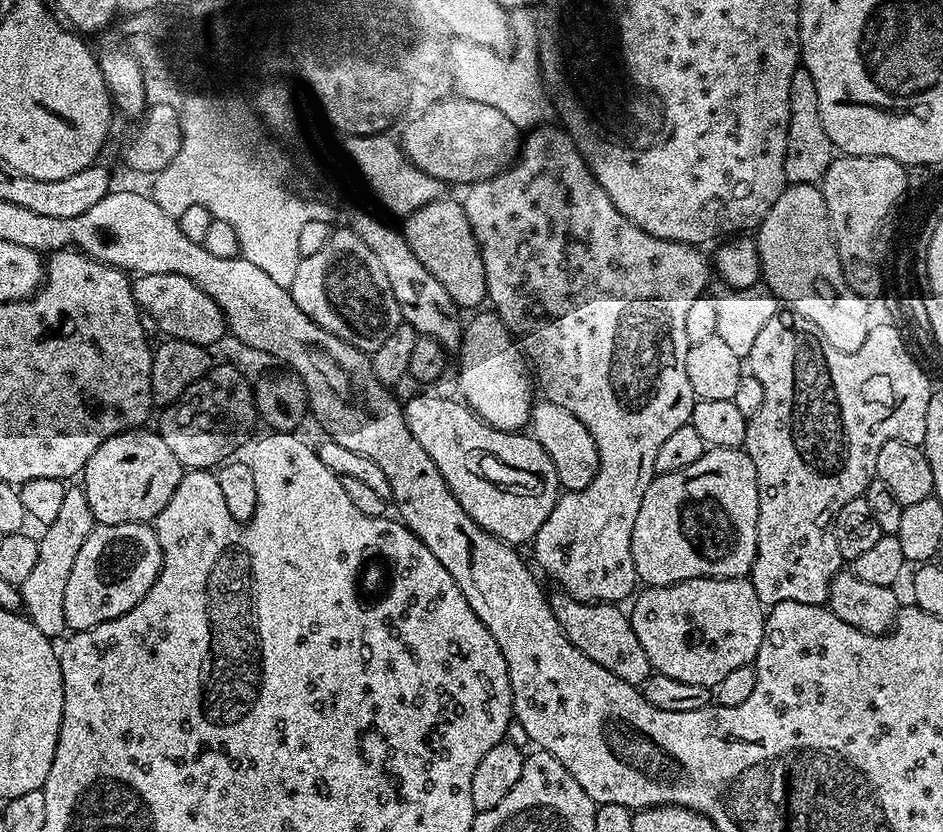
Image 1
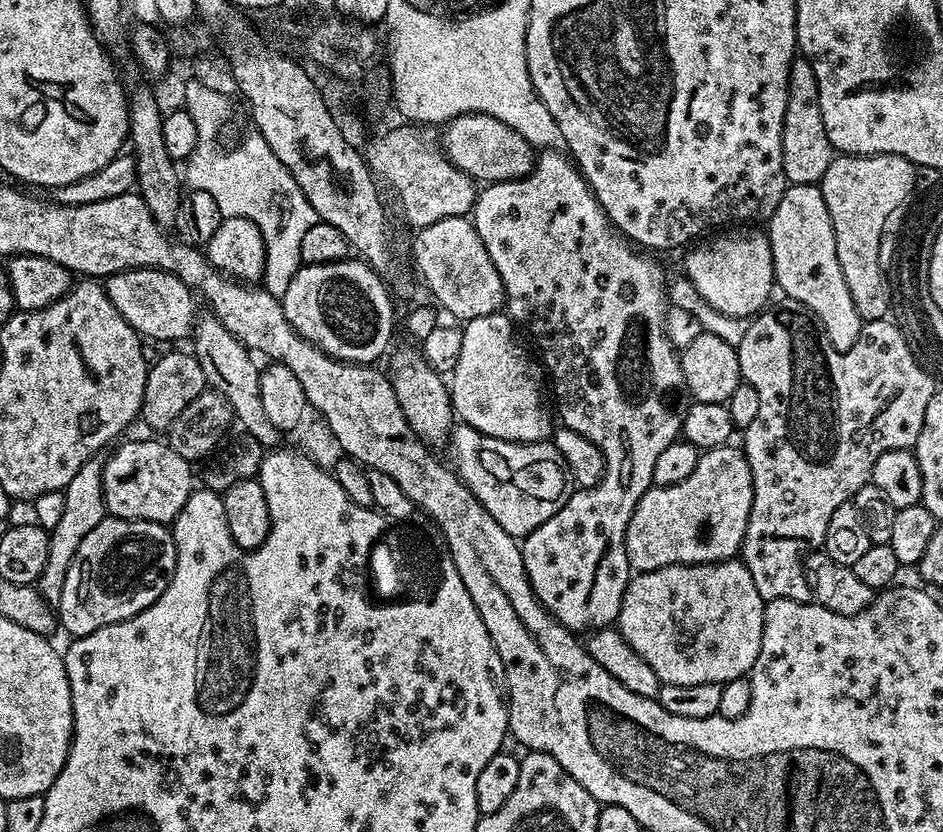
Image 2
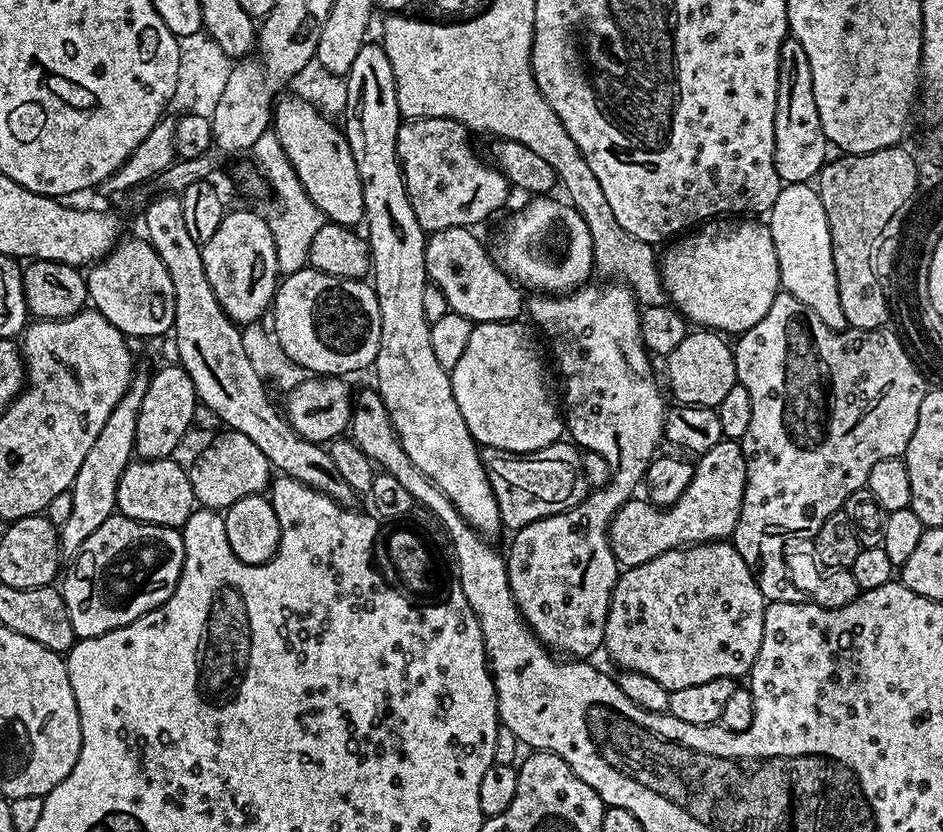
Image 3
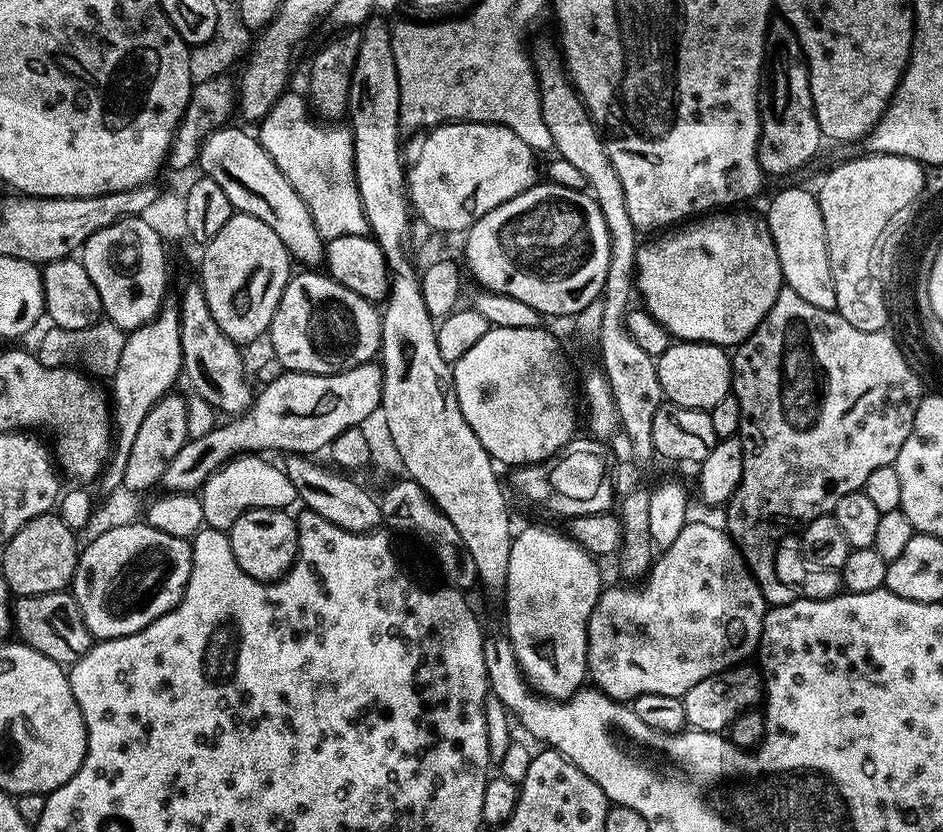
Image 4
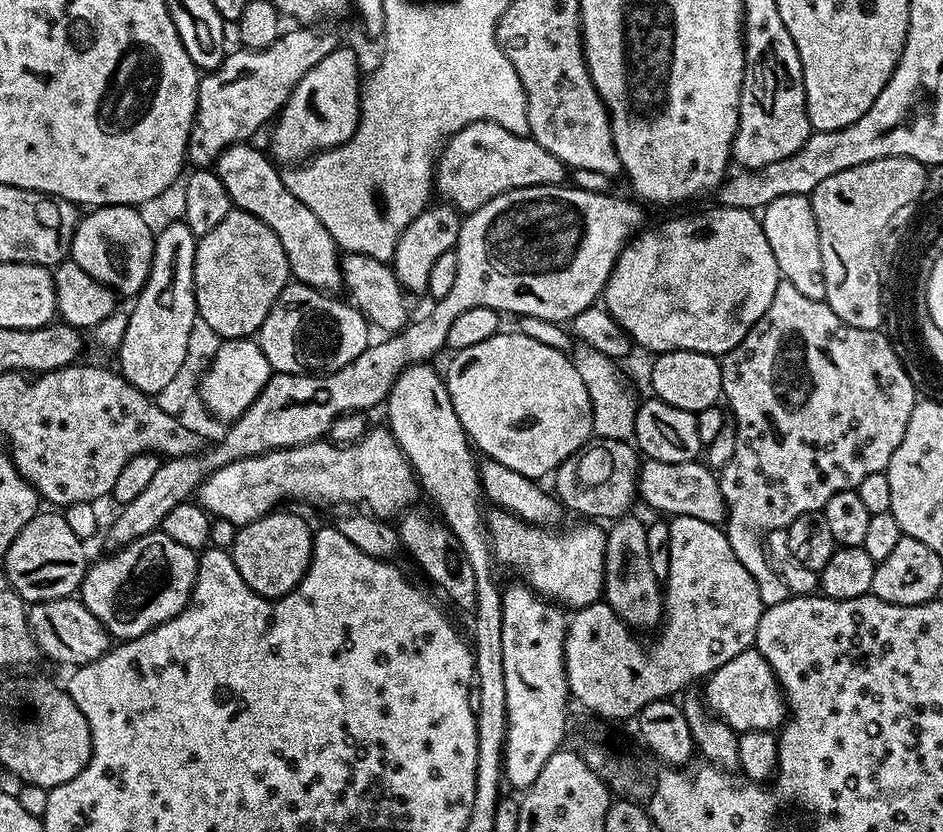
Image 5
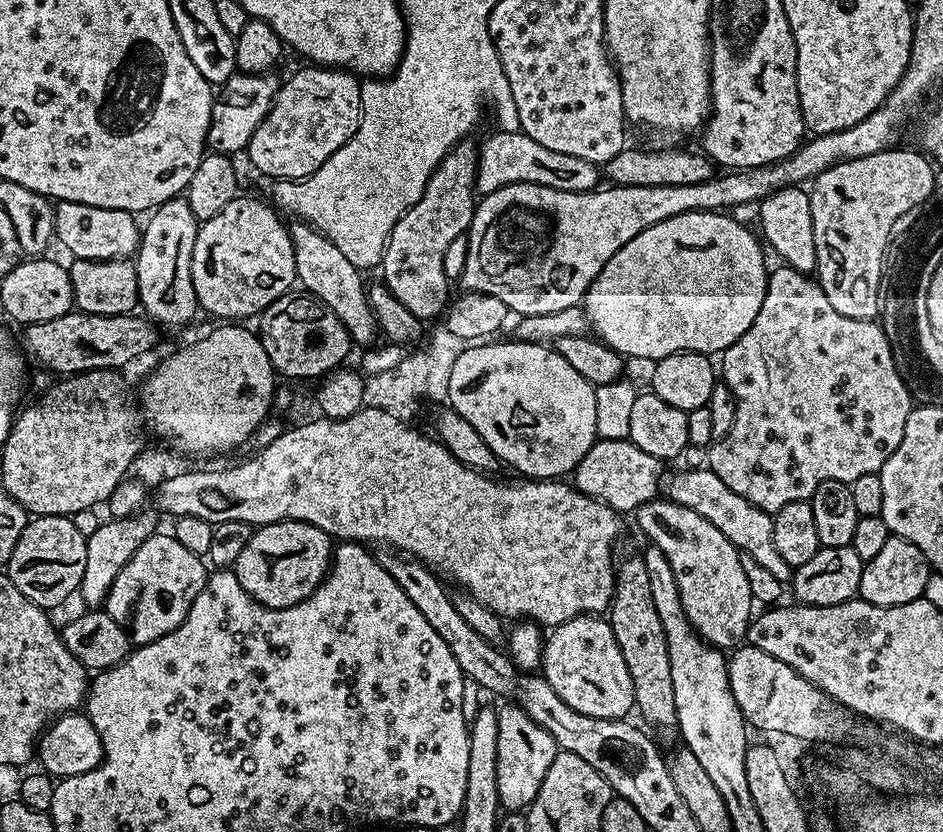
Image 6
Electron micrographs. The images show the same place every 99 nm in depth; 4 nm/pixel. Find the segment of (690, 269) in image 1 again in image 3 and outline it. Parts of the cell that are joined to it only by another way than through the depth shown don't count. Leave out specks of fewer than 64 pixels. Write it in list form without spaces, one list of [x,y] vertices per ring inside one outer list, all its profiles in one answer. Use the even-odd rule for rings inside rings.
[[[608,282],[605,288],[592,288],[593,286],[585,286],[575,292],[567,294],[536,294],[533,300],[529,299],[526,304],[527,315],[532,315],[531,323],[538,327],[544,328],[544,332],[548,335],[548,340],[552,343],[552,352],[556,355],[556,360],[560,363],[560,372],[564,375],[564,404],[562,400],[562,412],[566,417],[566,432],[570,437],[571,443],[579,446],[581,449],[593,448],[595,455],[601,461],[616,460],[616,473],[609,478],[608,484],[604,484],[600,489],[589,491],[586,499],[582,501],[577,508],[571,508],[565,512],[559,512],[553,516],[542,518],[538,522],[530,522],[526,526],[515,529],[512,545],[509,546],[508,552],[506,548],[506,559],[508,561],[508,577],[510,578],[510,590],[514,594],[514,602],[518,606],[518,610],[522,614],[522,618],[528,623],[528,629],[535,634],[537,638],[543,642],[545,648],[556,654],[563,654],[568,658],[592,658],[592,655],[598,653],[604,647],[604,635],[606,634],[606,618],[610,610],[610,602],[614,594],[614,586],[616,579],[621,574],[621,567],[616,563],[614,554],[610,550],[610,542],[608,541],[608,527],[612,521],[612,516],[616,513],[625,502],[633,499],[637,495],[638,489],[644,483],[644,475],[650,466],[650,462],[657,455],[656,447],[662,444],[664,440],[664,418],[666,415],[666,403],[664,404],[664,396],[660,393],[658,385],[652,381],[652,364],[650,353],[644,342],[644,335],[640,333],[640,314],[641,309],[638,307],[638,301],[632,294],[632,289],[627,284],[619,282]]]

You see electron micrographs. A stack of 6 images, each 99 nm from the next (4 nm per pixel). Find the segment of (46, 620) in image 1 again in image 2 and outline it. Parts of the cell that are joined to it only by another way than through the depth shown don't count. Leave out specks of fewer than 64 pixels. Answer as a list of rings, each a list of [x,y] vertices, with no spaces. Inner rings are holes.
[[[93,458],[86,461],[82,470],[78,470],[78,474],[74,474],[74,478],[70,478],[68,485],[62,489],[65,496],[62,518],[59,519],[58,526],[49,531],[46,566],[42,566],[42,574],[38,581],[41,596],[50,605],[59,605],[62,586],[66,586],[66,570],[70,570],[70,562],[74,562],[74,554],[78,546],[82,546],[82,538],[86,538],[86,534],[90,534],[90,530],[94,530],[98,522],[106,519],[102,490],[103,473],[104,460]]]

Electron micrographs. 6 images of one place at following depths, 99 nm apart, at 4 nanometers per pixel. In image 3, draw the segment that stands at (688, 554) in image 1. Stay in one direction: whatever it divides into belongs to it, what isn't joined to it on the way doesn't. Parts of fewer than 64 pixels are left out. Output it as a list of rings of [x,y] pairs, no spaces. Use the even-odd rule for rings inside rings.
[[[723,439],[695,461],[690,486],[686,486],[682,498],[668,509],[658,510],[647,499],[633,498],[613,514],[608,527],[608,541],[616,563],[621,569],[633,568],[675,548],[708,544],[712,540],[727,541],[738,522],[745,490],[744,449],[737,441]]]

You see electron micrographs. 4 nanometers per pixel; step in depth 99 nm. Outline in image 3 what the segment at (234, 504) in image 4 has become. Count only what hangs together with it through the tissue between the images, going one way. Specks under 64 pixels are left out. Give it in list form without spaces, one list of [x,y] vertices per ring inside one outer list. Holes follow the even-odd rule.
[[[222,432],[187,469],[197,503],[213,511],[223,511],[240,498],[259,495],[270,484],[272,467],[262,450],[244,434]]]

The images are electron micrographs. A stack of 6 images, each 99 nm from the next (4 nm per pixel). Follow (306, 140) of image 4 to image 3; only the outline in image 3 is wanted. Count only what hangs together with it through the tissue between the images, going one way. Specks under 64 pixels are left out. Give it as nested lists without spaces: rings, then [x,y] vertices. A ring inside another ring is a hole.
[[[266,134],[262,138],[258,138],[254,149],[254,160],[270,181],[271,187],[274,189],[274,196],[276,192],[277,198],[280,199],[280,213],[274,218],[271,217],[270,223],[278,258],[278,273],[281,277],[289,276],[302,270],[308,264],[314,234],[318,234],[320,227],[326,223],[326,217],[316,209],[314,202],[304,192],[302,182],[290,166],[286,154],[274,134]]]

